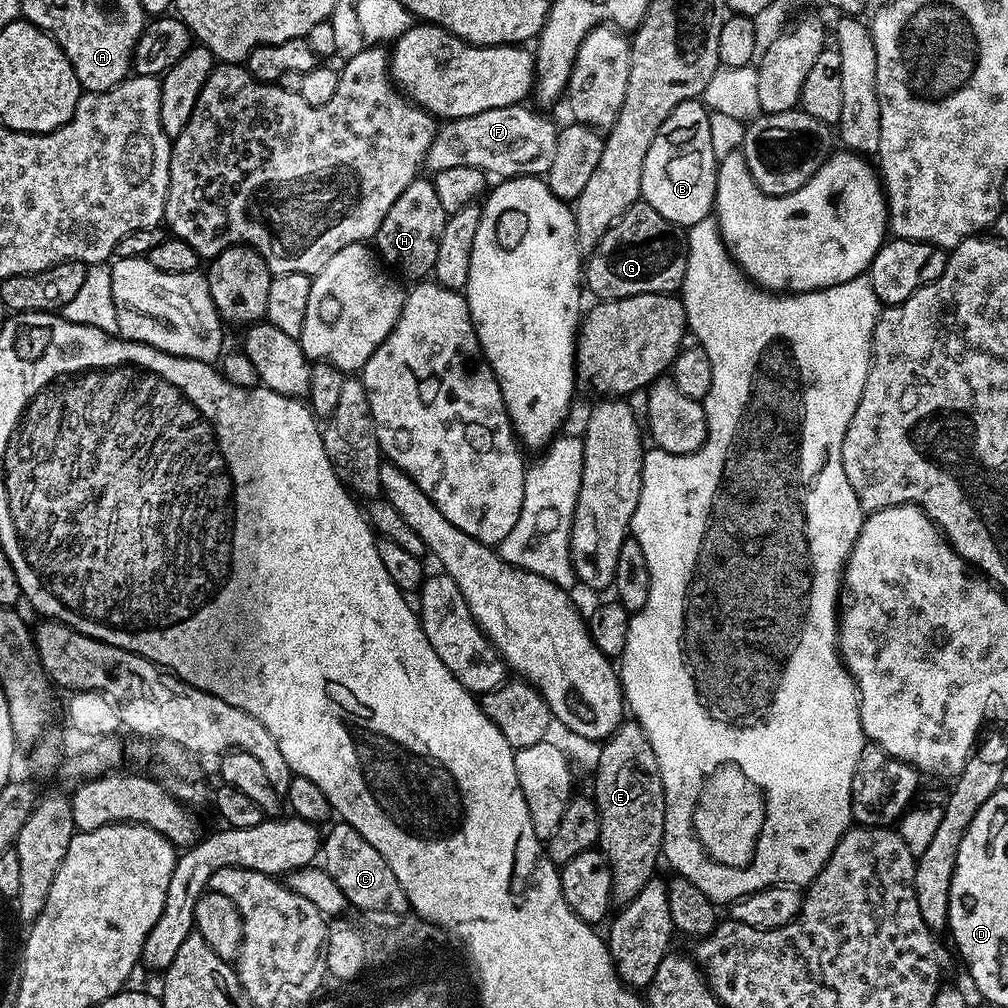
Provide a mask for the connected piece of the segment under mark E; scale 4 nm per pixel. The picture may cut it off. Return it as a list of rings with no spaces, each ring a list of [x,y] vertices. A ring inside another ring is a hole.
[[[625,719],[599,748],[594,791],[600,815],[598,848],[610,862],[613,901],[623,906],[638,898],[638,890],[657,875],[656,863],[661,863],[664,847],[666,798],[654,746],[635,720]]]

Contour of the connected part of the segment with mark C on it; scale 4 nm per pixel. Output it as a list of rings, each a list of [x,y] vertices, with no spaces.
[[[336,822],[322,840],[322,867],[324,871],[338,882],[342,894],[349,905],[359,911],[382,911],[407,913],[410,905],[402,886],[398,886],[398,878],[394,878],[394,870],[386,866],[386,858],[354,830],[354,826]]]

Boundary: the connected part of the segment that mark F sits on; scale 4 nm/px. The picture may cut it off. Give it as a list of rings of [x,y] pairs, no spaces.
[[[524,104],[502,106],[494,110],[482,110],[482,114],[470,114],[466,118],[449,120],[436,129],[434,142],[424,163],[429,173],[451,170],[453,166],[470,166],[489,177],[509,176],[543,177],[550,170],[558,145],[558,128],[552,125],[535,107]]]

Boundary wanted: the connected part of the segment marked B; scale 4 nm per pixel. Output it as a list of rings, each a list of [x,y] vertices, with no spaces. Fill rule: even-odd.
[[[699,99],[674,106],[670,118],[662,122],[654,142],[650,142],[646,162],[642,162],[642,199],[677,226],[691,226],[709,219],[716,202],[718,161],[710,142],[709,113]]]

